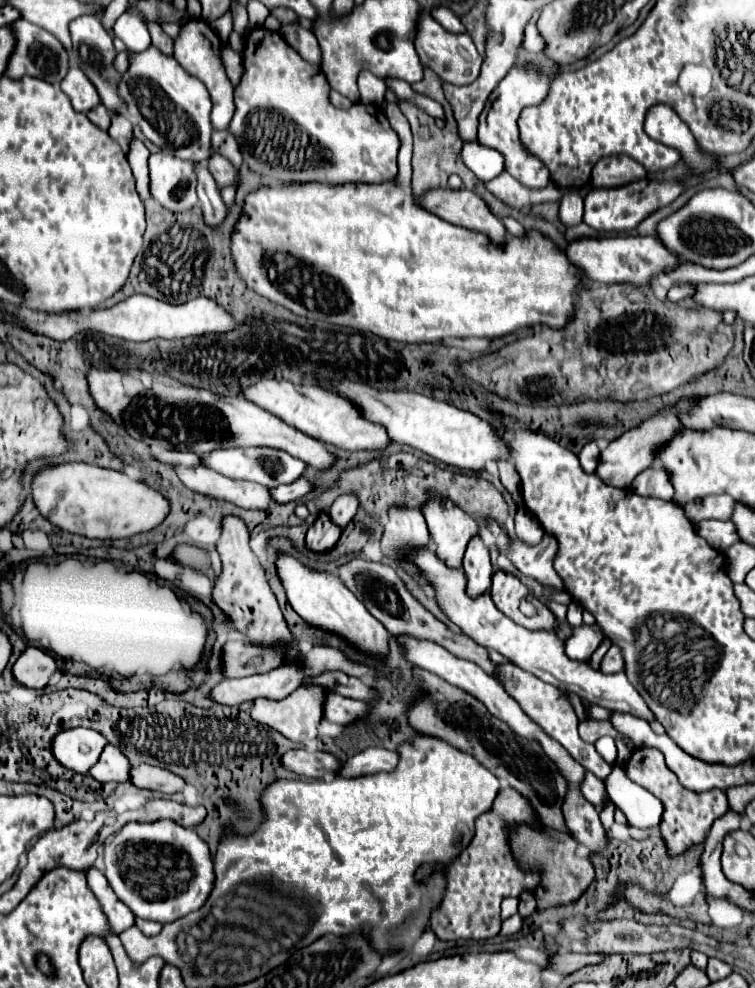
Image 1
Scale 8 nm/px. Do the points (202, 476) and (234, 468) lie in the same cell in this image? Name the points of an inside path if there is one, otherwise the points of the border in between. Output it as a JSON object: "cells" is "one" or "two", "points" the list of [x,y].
{"cells":"two","points":[[201,466],[210,467],[210,469],[218,471],[218,473],[228,476],[230,479],[260,483],[260,485],[265,485],[271,490]]}

